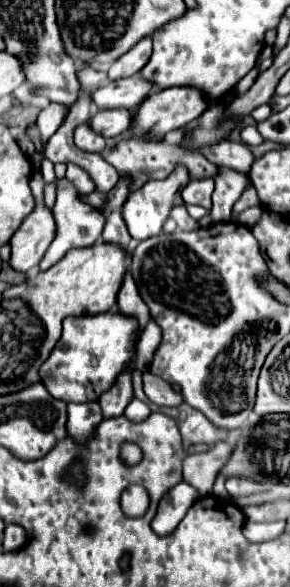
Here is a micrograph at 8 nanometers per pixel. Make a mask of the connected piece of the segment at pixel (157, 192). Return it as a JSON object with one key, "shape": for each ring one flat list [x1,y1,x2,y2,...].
{"shape":[[176,165,174,171,162,179,162,181,148,181,142,189,134,191,126,203,124,203,124,209,122,209,122,217,126,221,126,227,128,227,128,233,132,235,132,239,136,241,144,241,144,239,150,239,150,237,156,237,160,231,162,231,162,225,164,221,168,219,170,215,170,209,174,205,174,197,178,195,178,191,190,181,190,175,188,175,188,169,184,165]]}

